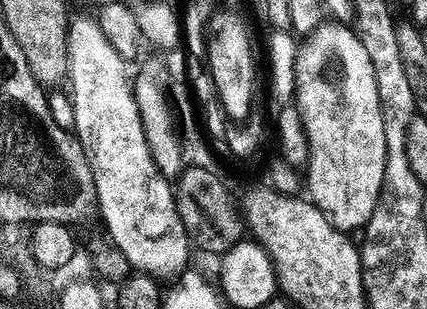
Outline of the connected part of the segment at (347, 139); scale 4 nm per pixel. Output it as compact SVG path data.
M326 22L308 36L297 48L297 89L295 105L301 113L309 141L307 198L329 218L335 227L346 233L364 228L381 195L385 172L385 142L383 141L383 113L379 89L375 85L375 69L367 49L359 41L352 26L340 27Z

